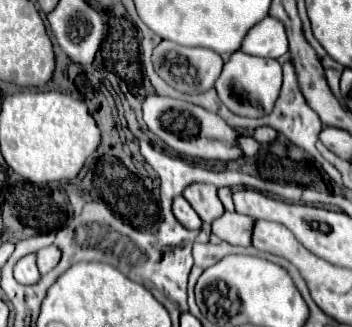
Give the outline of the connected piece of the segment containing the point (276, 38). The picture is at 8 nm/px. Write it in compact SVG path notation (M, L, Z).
M272 16L258 22L244 38L242 52L264 58L280 58L288 52L288 40L284 24Z

